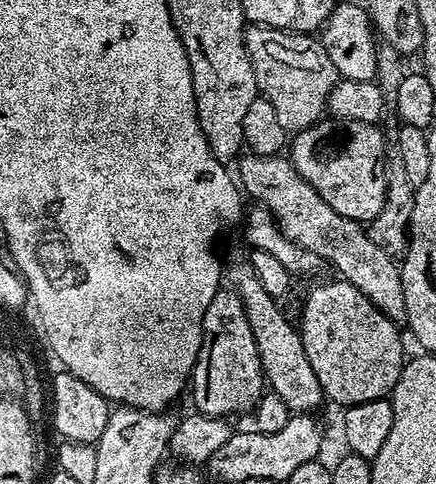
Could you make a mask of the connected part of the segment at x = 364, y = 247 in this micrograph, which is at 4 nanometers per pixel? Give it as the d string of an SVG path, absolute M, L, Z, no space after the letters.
M253 153L245 154L237 164L236 170L239 184L243 192L256 199L261 206L271 212L280 231L286 238L292 240L302 248L306 248L320 257L325 266L333 265L337 269L339 276L345 281L349 281L374 307L378 307L385 315L392 320L397 327L403 326L406 322L406 299L402 299L402 279L400 278L400 267L397 258L386 250L368 234L367 228L361 222L354 219L346 219L346 215L338 215L322 195L316 191L301 176L297 169L293 167L291 160L282 155L275 157L258 156Z

